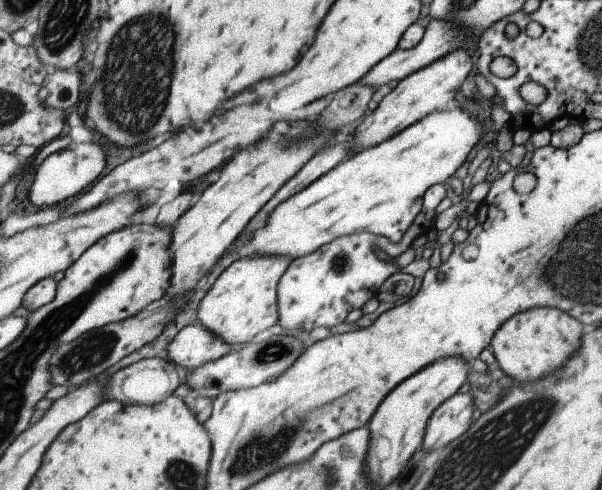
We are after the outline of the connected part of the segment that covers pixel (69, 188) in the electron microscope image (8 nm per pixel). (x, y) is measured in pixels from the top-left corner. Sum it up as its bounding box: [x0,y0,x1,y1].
[27,142,106,208]

